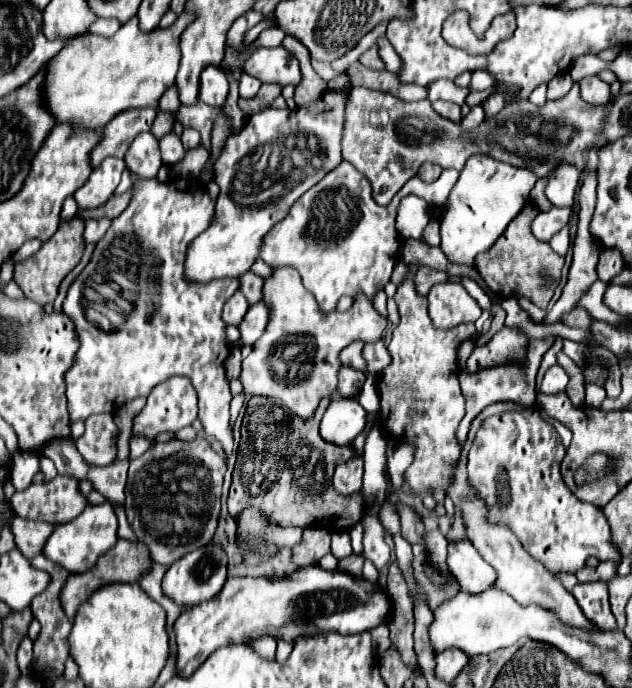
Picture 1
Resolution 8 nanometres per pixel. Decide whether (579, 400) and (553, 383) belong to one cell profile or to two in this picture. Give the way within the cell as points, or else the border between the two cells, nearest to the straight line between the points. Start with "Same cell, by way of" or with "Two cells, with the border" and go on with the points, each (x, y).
Two cells, with the border (557, 363), (560, 366), (562, 366), (562, 368), (564, 368), (566, 374), (568, 374), (569, 376), (569, 382), (566, 386), (565, 391)

